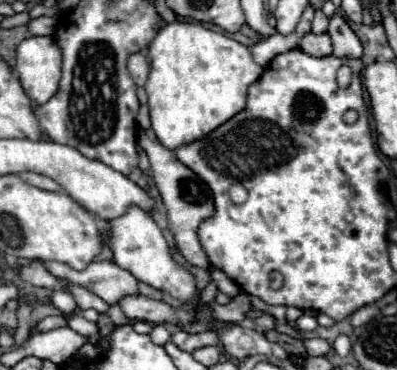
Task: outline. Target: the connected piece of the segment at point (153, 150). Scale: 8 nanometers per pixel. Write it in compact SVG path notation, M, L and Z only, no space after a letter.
M138 129L138 143L140 147L144 149L144 153L148 155L150 159L150 169L152 169L152 179L158 187L158 193L162 197L162 203L166 207L166 215L168 215L168 229L172 231L174 235L174 241L176 241L176 247L178 251L184 255L184 259L188 263L192 263L194 267L202 267L202 269L208 269L210 263L208 263L208 257L204 253L204 249L200 247L198 243L198 237L196 237L196 229L198 225L212 217L214 213L214 201L212 201L212 193L210 189L206 187L206 183L190 169L186 169L186 165L182 165L176 157L174 157L174 151L166 149L164 145L160 145L158 141L150 139L142 129Z

